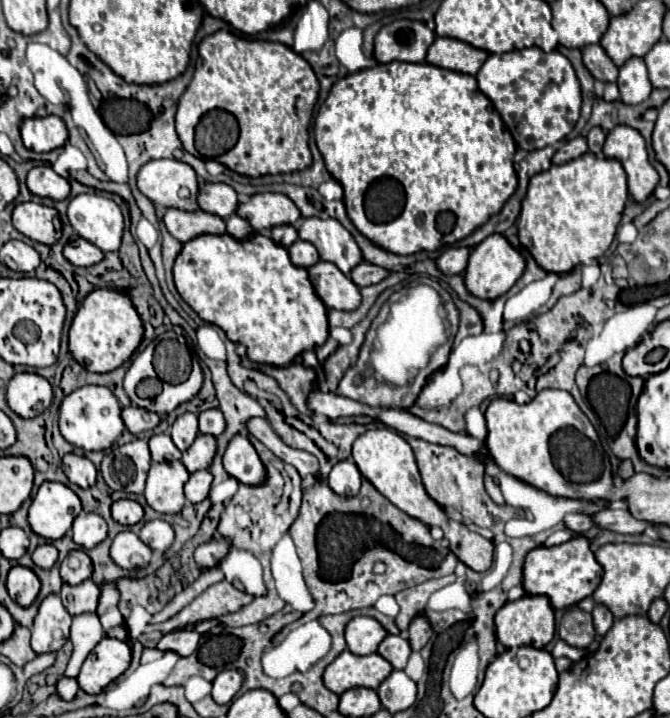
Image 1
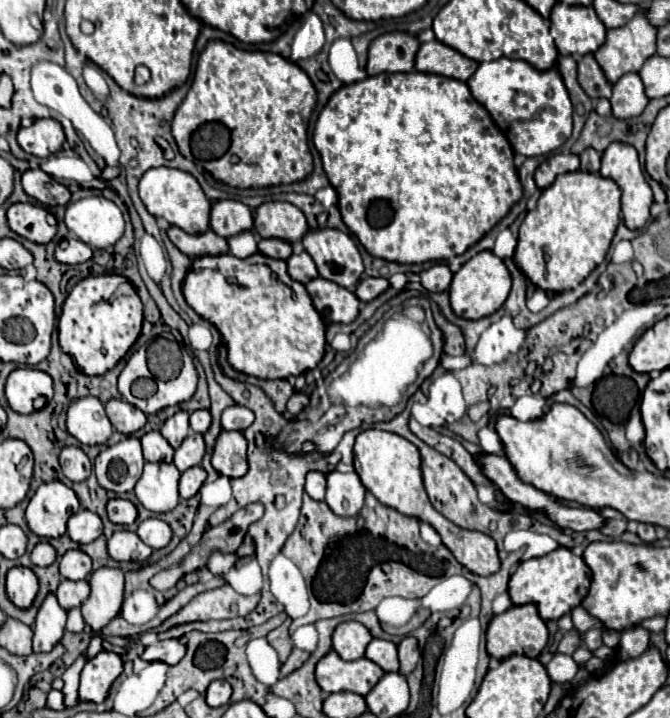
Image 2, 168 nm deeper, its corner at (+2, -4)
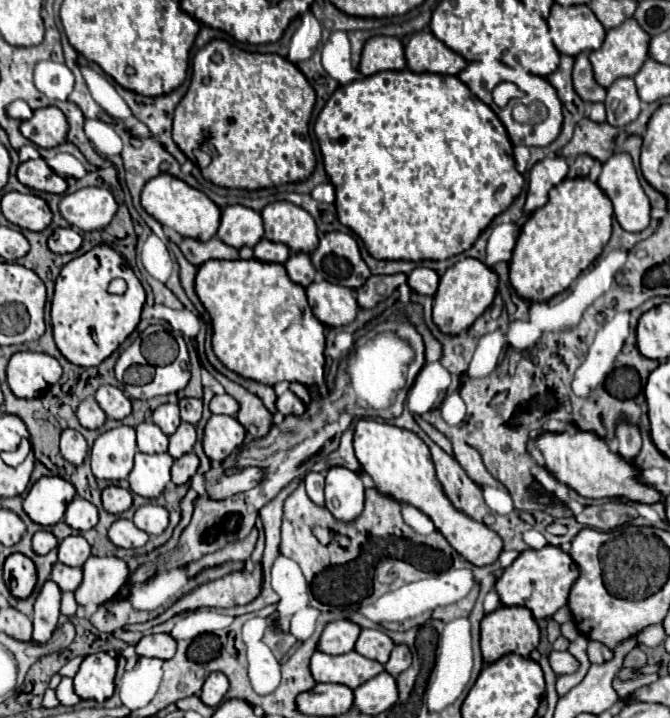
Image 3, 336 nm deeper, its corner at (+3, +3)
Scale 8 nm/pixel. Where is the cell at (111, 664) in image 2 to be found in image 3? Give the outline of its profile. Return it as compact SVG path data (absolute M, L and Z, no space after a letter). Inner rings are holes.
M106 652L90 654L82 660L80 670L74 676L74 692L82 700L104 702L114 694L116 660Z

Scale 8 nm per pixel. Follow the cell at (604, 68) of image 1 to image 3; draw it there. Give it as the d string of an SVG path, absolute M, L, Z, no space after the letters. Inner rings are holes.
M578 54L576 56L576 64L574 64L574 72L572 72L572 82L574 82L576 94L584 102L604 102L606 90L602 86L598 86L596 80L594 80L592 66L588 62L588 54Z

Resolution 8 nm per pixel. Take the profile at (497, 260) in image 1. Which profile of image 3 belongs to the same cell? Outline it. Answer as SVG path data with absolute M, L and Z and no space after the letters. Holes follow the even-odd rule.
M464 258L456 262L452 268L448 268L440 276L438 292L434 296L432 306L432 320L444 334L460 334L468 330L474 320L492 304L492 298L496 296L496 274L480 260L476 258Z

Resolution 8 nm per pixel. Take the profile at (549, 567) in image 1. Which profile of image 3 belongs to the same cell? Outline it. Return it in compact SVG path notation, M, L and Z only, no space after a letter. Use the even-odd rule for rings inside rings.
M544 546L540 550L528 548L520 552L520 556L508 568L504 568L502 576L494 584L494 590L498 592L504 606L524 606L536 620L540 620L550 618L558 608L566 604L576 578L578 566L570 558L570 554L562 552L558 546Z

